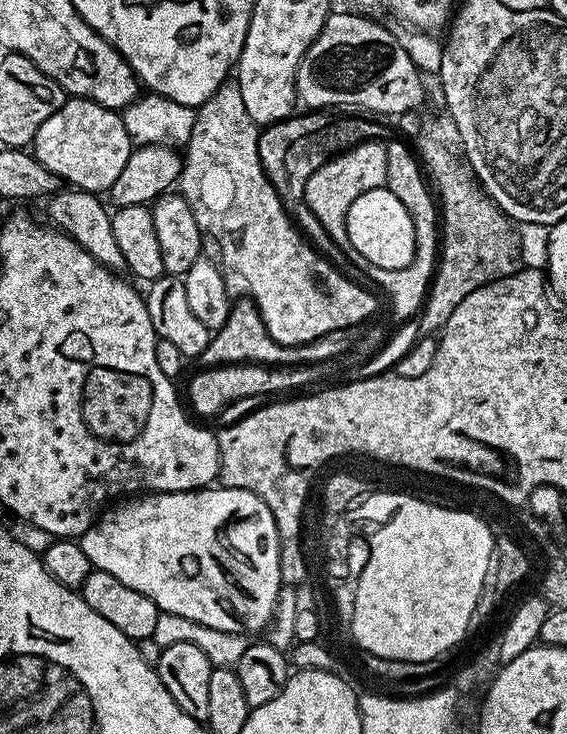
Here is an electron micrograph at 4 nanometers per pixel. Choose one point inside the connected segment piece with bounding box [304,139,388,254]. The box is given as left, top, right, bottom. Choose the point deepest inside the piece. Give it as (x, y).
(332, 188)

